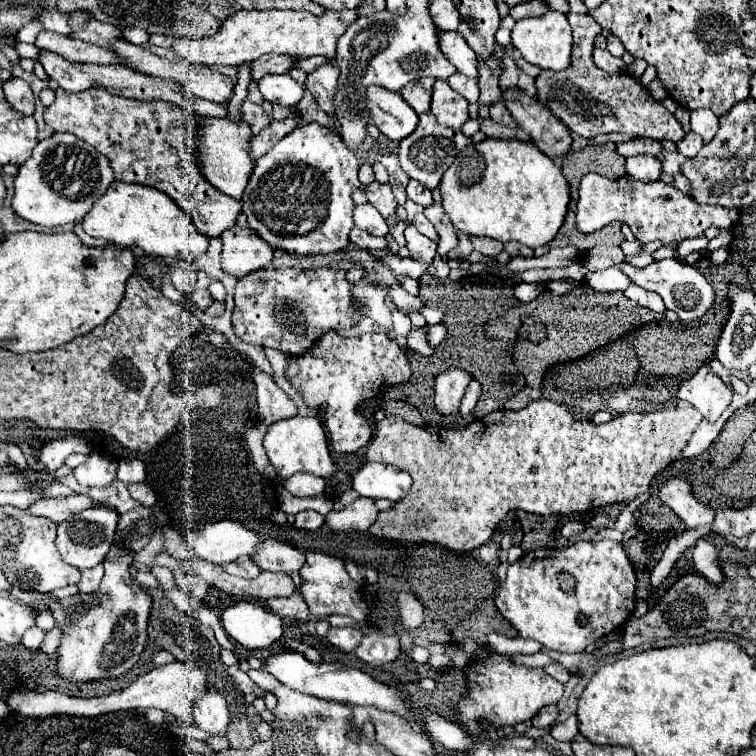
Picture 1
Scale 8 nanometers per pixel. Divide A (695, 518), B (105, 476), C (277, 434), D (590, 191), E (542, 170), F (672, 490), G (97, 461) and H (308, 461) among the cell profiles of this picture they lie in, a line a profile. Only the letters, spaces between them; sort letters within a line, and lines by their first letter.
A F
B G
C H
D
E

